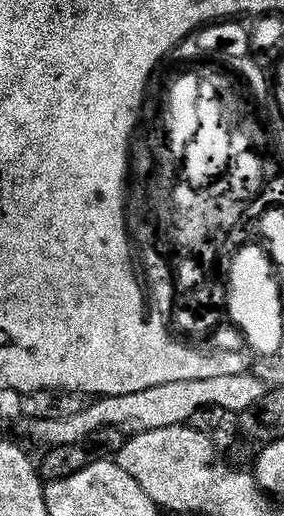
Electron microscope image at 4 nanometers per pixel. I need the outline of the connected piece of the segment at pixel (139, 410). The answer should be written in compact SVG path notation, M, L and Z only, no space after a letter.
M252 372L240 376L215 376L212 380L176 380L176 384L160 384L160 388L144 388L144 392L128 392L128 396L98 398L87 404L84 412L79 412L77 416L72 416L69 420L32 420L27 418L19 421L18 430L22 434L27 434L36 445L42 446L41 448L80 444L93 438L96 432L108 428L120 428L127 436L133 436L144 432L156 432L156 428L187 425L198 409L209 408L211 404L216 404L216 408L224 408L227 415L239 416L246 409L255 409L258 401L266 395L267 389L267 386Z

